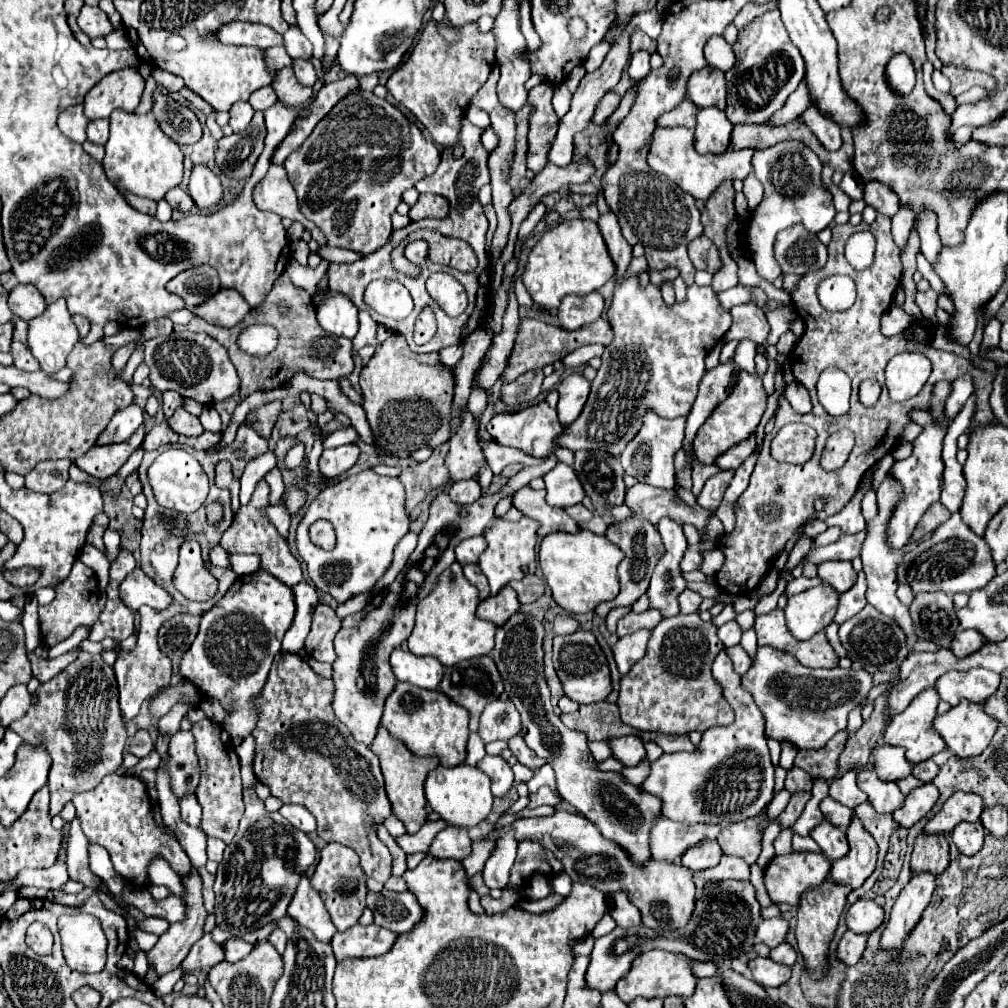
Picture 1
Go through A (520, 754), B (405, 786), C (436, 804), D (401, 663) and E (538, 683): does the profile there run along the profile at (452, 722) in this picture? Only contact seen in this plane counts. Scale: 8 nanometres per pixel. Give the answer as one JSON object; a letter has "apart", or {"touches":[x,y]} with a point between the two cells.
{"A":"apart","B":{"touches":[407,747]},"C":{"touches":[450,767]},"D":{"touches":[417,686]},"E":"apart"}

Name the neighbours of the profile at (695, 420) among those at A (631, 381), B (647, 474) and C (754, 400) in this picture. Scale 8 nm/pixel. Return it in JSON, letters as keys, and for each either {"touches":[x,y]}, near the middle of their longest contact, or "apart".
{"A":{"touches":[696,393]},"B":{"touches":[684,432]},"C":{"touches":[713,408]}}

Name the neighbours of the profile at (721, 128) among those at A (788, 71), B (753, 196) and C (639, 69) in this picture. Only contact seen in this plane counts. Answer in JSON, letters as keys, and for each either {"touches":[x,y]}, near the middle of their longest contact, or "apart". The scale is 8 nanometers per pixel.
{"A":{"touches":[728,119]},"B":"apart","C":"apart"}

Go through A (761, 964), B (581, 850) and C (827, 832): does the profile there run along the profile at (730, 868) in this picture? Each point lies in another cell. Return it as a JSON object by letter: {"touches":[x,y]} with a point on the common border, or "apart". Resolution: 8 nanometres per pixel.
{"A":"apart","B":{"touches":[693,882]},"C":"apart"}

